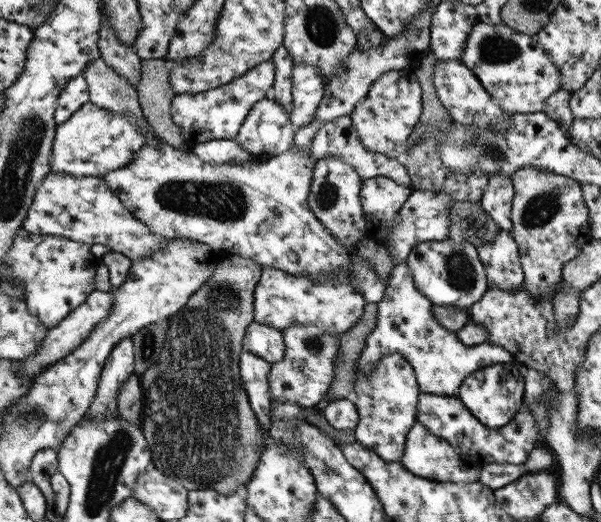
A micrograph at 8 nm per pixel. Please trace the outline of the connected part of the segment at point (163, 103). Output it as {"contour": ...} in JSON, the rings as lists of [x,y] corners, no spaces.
{"contour":[[[164,59],[142,60],[142,78],[136,89],[144,118],[156,135],[177,150],[190,148],[185,143],[181,129],[171,118],[170,108],[175,94]]]}

